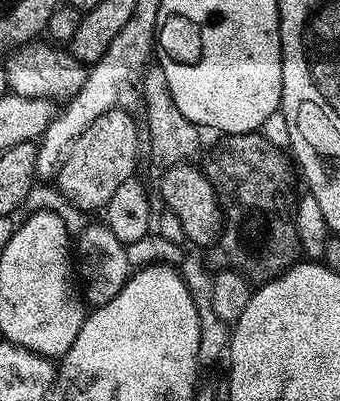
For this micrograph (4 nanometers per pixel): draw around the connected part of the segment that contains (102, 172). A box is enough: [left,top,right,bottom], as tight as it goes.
[57,107,140,211]

